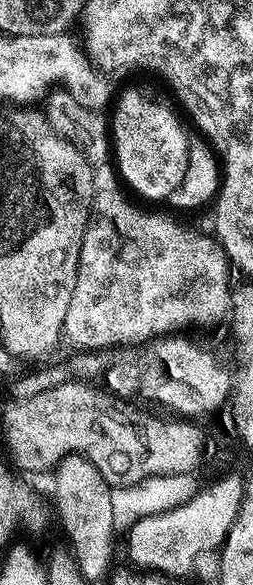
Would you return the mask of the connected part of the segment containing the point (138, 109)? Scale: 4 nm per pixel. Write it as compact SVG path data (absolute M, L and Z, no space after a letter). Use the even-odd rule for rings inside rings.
M128 89L120 98L116 101L116 110L110 114L110 141L114 146L114 157L116 153L116 165L120 168L120 173L124 176L124 181L133 189L136 193L141 193L144 197L149 197L152 201L164 201L168 198L170 193L174 191L179 184L182 183L182 179L186 175L186 163L188 162L188 138L190 136L189 130L184 130L184 125L182 122L176 118L176 113L172 109L167 109L164 105L159 105L156 101L151 101L144 93L139 93L136 89Z

